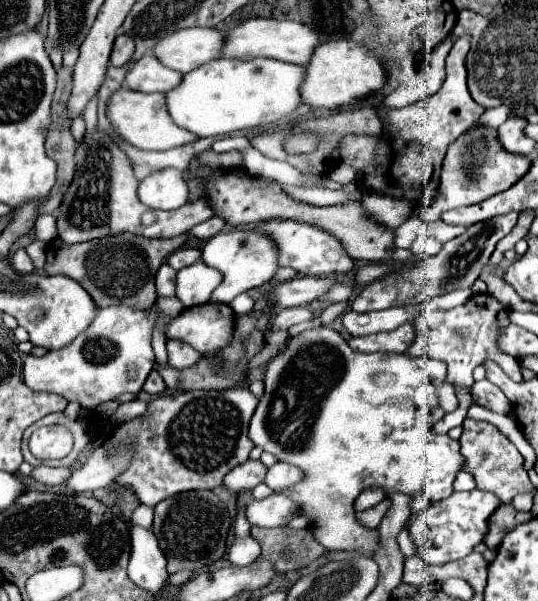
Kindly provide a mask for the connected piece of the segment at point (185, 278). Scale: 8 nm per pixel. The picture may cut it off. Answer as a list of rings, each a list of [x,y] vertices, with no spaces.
[[[200,262],[184,268],[176,276],[176,296],[184,304],[184,308],[206,304],[210,300],[212,290],[222,282],[220,272],[208,268]]]

